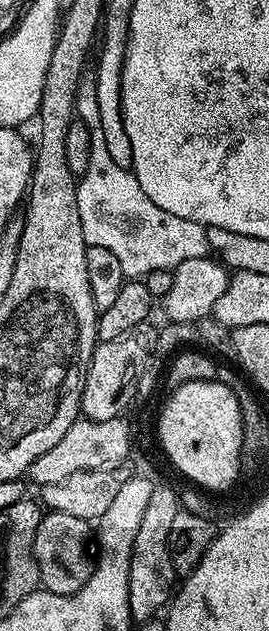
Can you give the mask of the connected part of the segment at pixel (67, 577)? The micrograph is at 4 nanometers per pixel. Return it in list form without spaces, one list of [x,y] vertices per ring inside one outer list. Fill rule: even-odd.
[[[56,510],[44,513],[35,537],[35,559],[42,589],[58,594],[77,592],[93,569],[93,530],[85,520]]]

